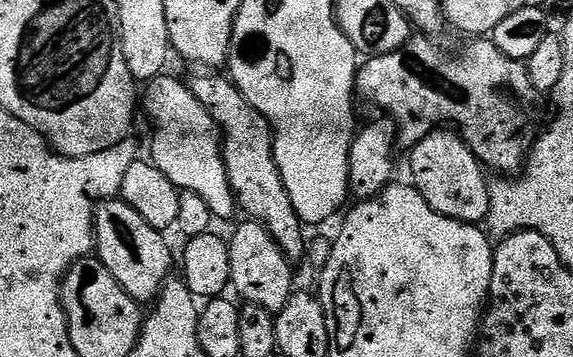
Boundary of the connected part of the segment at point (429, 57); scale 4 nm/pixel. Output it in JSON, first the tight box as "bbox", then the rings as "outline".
{"bbox":[355,33,540,173],"outline":[[[419,33],[413,34],[412,38],[406,41],[406,45],[402,45],[398,50],[391,51],[385,55],[374,55],[365,58],[363,62],[359,64],[356,72],[356,89],[355,94],[360,95],[368,103],[373,103],[376,107],[381,107],[383,114],[387,118],[391,119],[396,124],[398,132],[399,146],[404,149],[411,149],[414,145],[418,145],[418,141],[422,141],[422,137],[426,137],[437,125],[451,125],[458,132],[464,144],[473,151],[477,159],[484,164],[485,168],[491,169],[492,167],[496,173],[516,173],[523,168],[524,164],[528,161],[528,156],[534,146],[533,136],[524,135],[532,126],[536,123],[536,118],[540,115],[540,107],[536,104],[538,99],[538,92],[534,89],[534,85],[530,81],[530,73],[527,66],[523,62],[506,57],[506,53],[502,53],[502,49],[498,49],[498,45],[492,43],[491,38],[488,37],[476,37],[471,40],[472,43],[469,47],[461,49],[457,55],[451,55],[448,51],[443,51],[439,47],[435,38],[422,35]]]}

